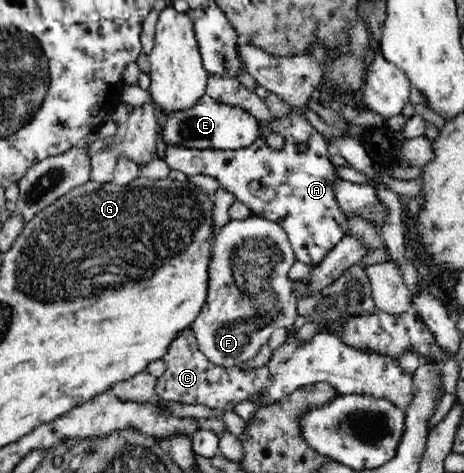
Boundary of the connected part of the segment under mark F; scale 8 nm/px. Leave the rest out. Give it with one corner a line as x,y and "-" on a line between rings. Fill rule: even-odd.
259,216
230,219
223,228
212,232
209,240
209,265
207,265
206,303
195,317
193,330
203,352
219,366
239,367
253,359
259,349
279,328
290,328
295,322
297,303
301,291
289,278
289,269
295,263
296,255
288,233
281,225

